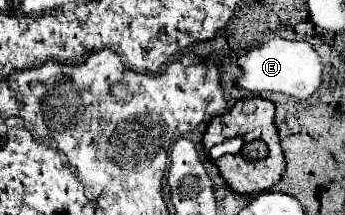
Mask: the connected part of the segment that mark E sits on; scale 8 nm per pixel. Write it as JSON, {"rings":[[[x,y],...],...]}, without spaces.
{"rings":[[[276,37],[242,53],[236,63],[242,69],[242,75],[236,79],[236,85],[252,93],[278,91],[284,95],[292,95],[296,99],[308,99],[322,83],[320,57],[306,41],[286,41]]]}

